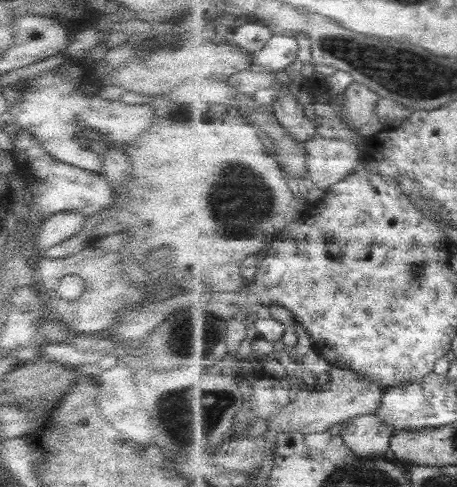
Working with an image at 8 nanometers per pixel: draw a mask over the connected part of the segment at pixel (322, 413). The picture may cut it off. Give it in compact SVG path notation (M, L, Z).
M333 368L331 373L333 378L329 384L326 384L324 390L302 388L296 392L289 406L283 408L283 412L275 414L273 420L268 421L278 427L279 434L329 432L336 425L345 424L355 417L375 414L383 407L383 396L386 395L389 387L351 369Z

